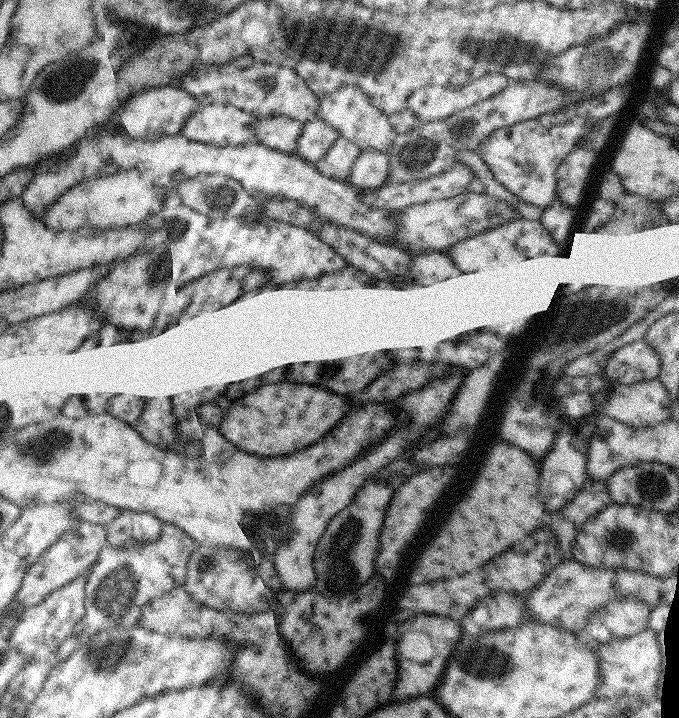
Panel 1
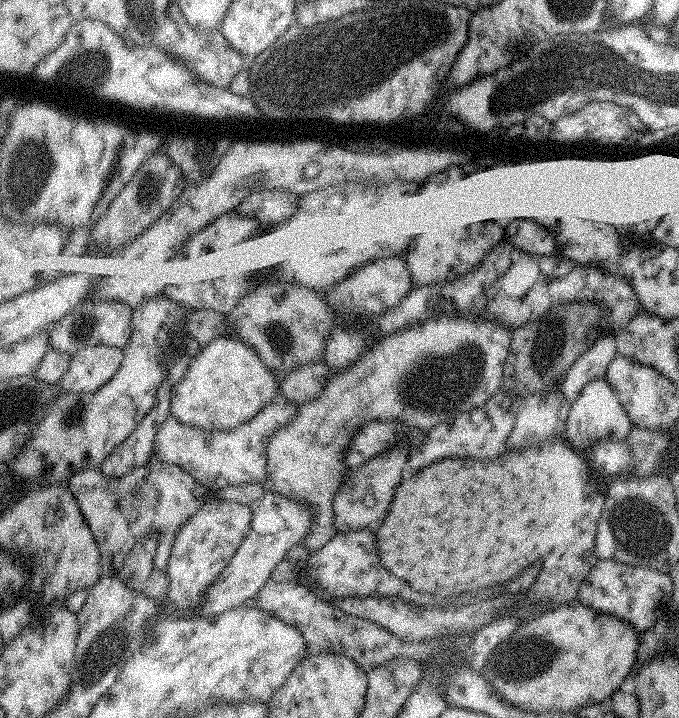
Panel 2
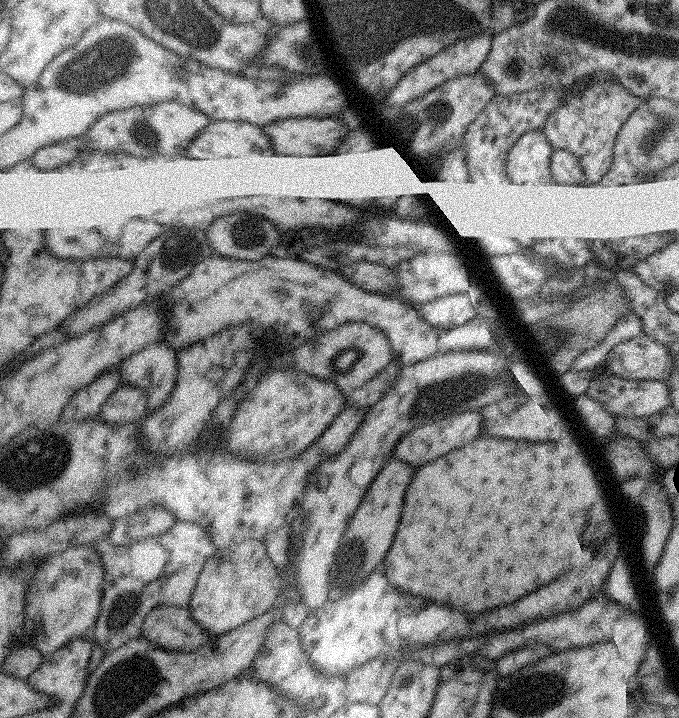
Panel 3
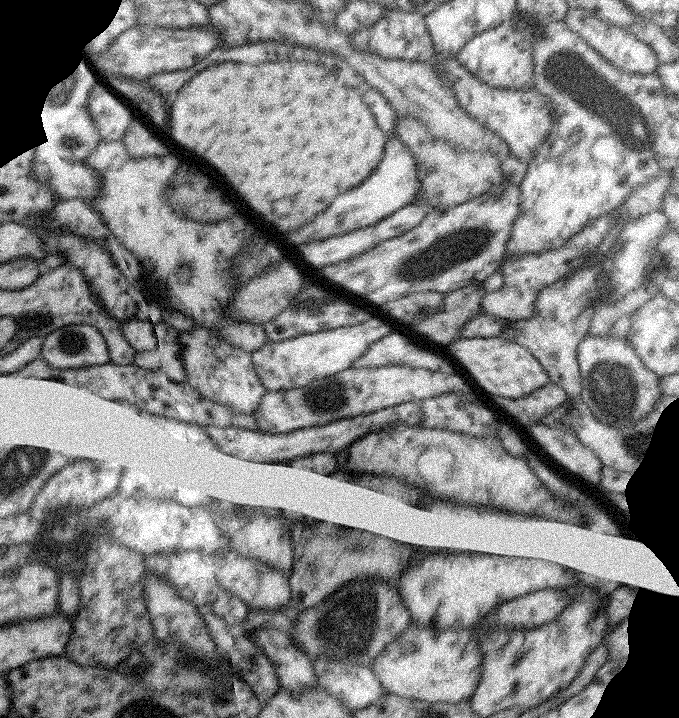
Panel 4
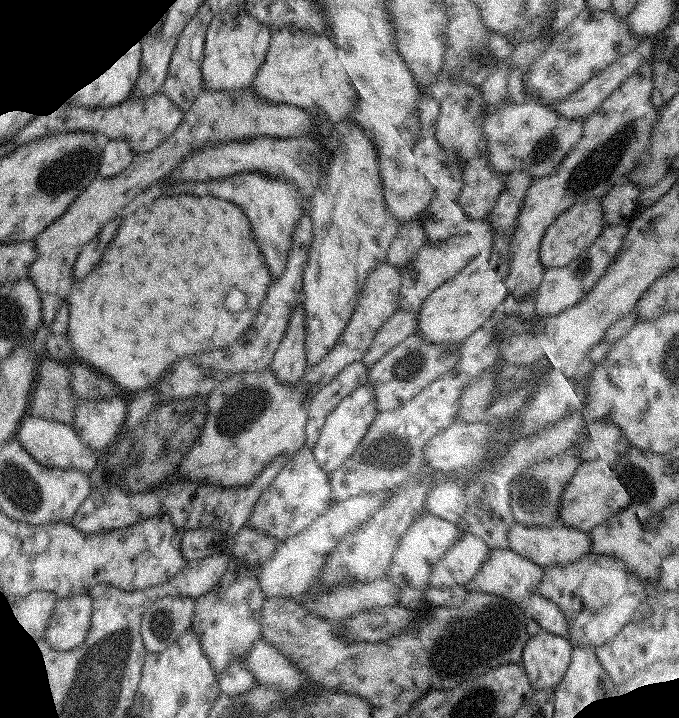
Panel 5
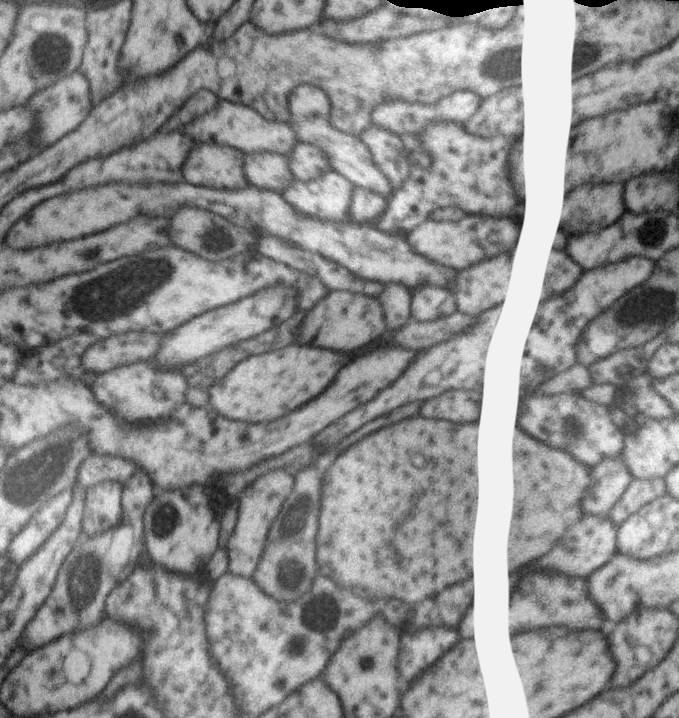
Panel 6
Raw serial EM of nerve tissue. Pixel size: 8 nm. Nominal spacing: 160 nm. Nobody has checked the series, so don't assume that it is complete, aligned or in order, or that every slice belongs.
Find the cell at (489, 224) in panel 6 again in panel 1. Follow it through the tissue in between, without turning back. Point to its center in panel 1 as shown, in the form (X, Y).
(433, 227)

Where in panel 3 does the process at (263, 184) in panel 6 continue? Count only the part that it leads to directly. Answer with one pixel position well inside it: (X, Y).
(309, 138)

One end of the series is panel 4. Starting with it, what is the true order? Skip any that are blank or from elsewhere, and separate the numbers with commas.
4, 5, 2, 3, 1, 6

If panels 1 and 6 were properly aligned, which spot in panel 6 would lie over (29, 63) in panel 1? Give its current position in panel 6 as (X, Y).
(12, 79)

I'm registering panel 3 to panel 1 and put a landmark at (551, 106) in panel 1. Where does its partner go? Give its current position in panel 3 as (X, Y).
(514, 93)

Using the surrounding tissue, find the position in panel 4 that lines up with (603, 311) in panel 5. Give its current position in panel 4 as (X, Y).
(549, 504)

